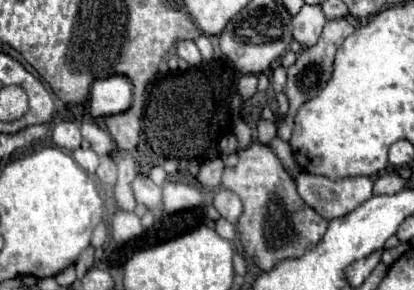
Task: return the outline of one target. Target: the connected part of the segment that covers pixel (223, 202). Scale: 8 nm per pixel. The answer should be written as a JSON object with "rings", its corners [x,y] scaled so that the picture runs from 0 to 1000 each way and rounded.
{"rings":[[[531,652],[517,672],[517,714],[531,728],[531,741],[541,755],[575,755],[585,734],[585,693],[570,666],[551,659],[551,652]]]}

